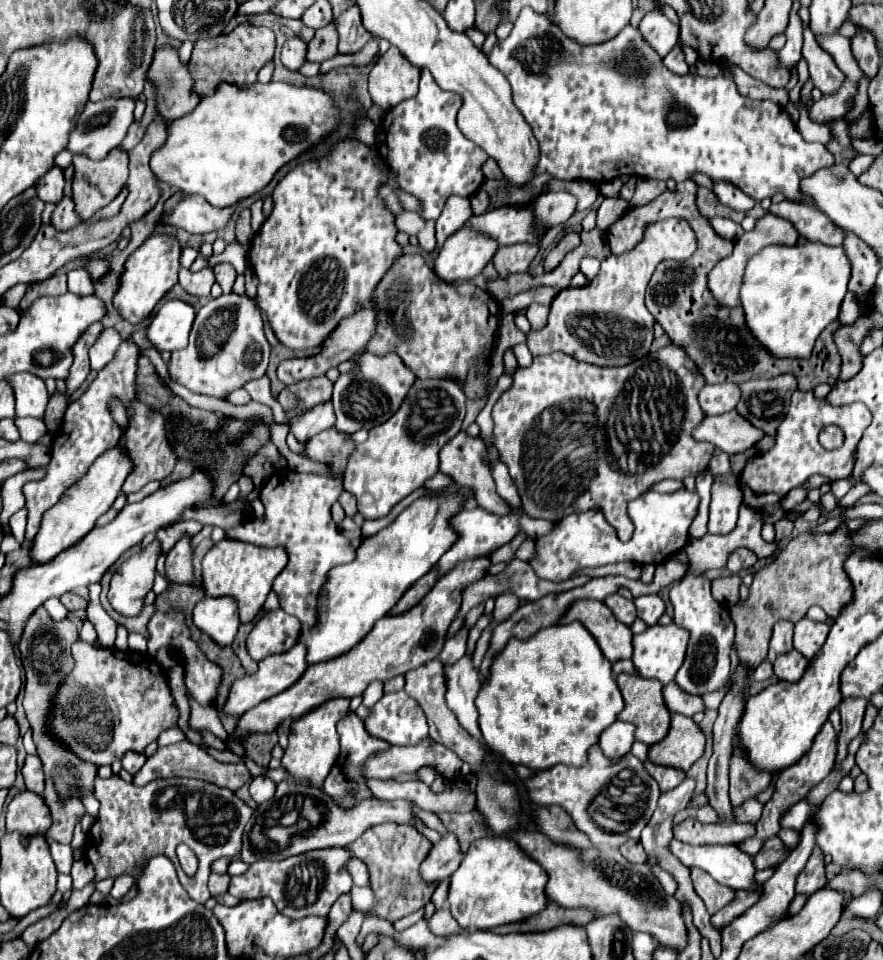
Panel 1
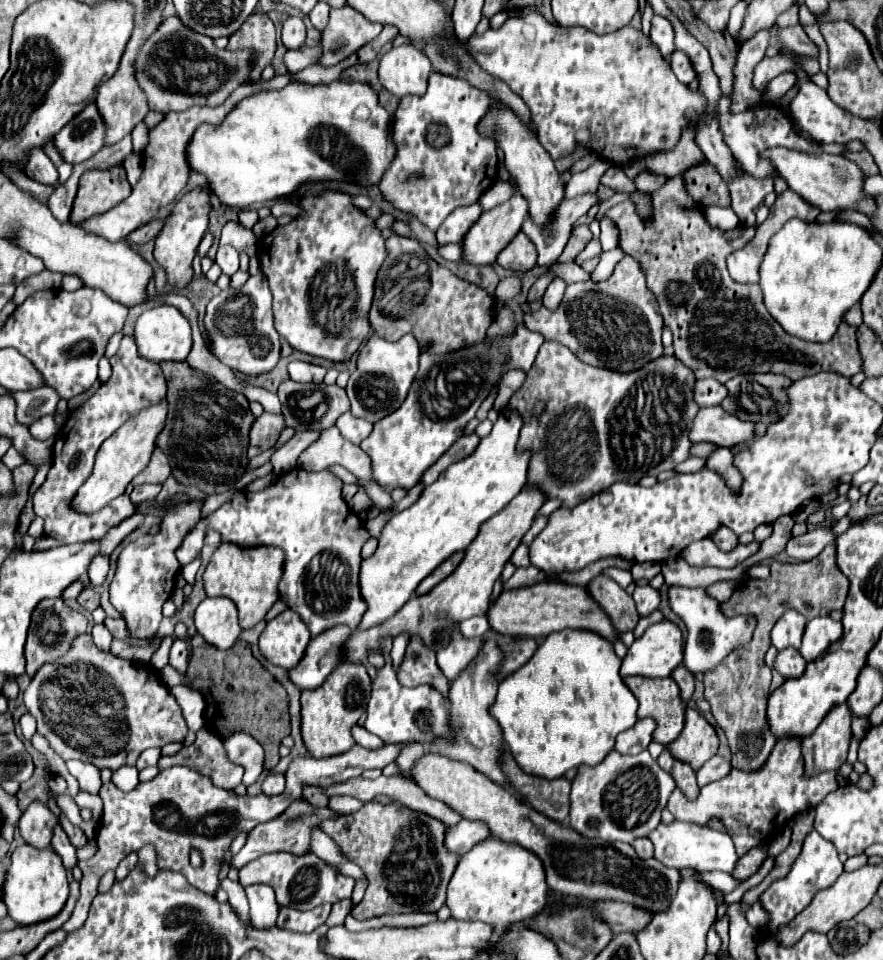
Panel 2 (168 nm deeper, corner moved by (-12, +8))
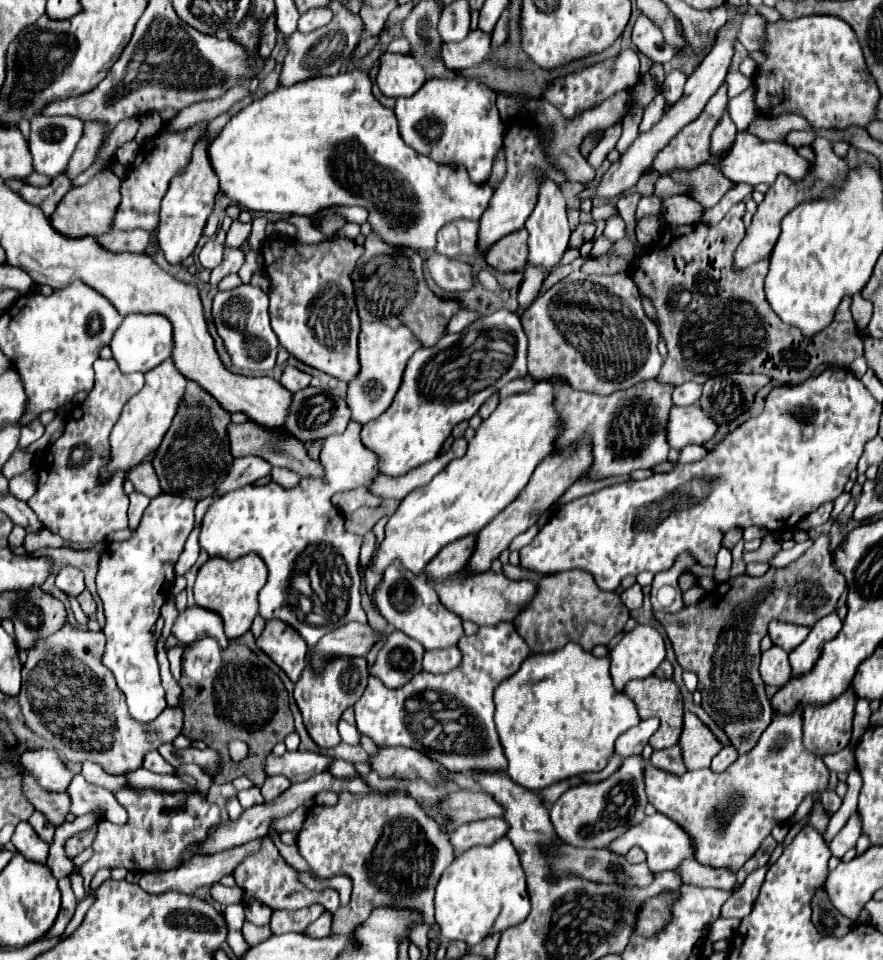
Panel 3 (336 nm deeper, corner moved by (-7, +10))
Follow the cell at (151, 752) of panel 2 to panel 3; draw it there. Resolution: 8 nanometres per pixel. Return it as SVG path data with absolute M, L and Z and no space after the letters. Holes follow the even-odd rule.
M149 752L143 760L143 768L149 772L157 772L157 774L173 774L173 766L165 762L163 756L159 756L159 752Z

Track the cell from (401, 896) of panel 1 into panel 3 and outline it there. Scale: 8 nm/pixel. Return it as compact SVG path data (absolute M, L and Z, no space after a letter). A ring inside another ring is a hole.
M341 792L337 806L309 806L305 826L297 838L301 856L321 878L345 874L353 880L349 906L333 916L333 934L353 932L357 924L381 906L419 908L427 924L435 922L435 886L455 854L449 836L439 824L419 804L403 806L405 800L403 796L353 796Z

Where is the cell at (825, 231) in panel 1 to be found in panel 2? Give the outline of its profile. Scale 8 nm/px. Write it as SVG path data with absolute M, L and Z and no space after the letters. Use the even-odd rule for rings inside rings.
M736 162L736 176L728 182L732 210L738 214L742 224L754 224L754 210L760 206L764 196L772 192L770 178L754 178L742 170Z

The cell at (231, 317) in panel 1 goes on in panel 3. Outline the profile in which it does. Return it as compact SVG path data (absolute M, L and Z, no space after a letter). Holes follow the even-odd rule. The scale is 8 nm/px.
M241 284L235 290L217 292L213 298L213 322L217 334L223 338L223 344L231 356L233 366L241 370L271 370L275 366L279 340L269 326L269 296L259 286Z

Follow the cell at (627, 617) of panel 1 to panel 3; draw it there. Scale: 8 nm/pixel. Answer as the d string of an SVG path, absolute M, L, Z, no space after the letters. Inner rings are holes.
M583 570L559 572L559 574L553 574L553 576L541 578L537 584L539 584L539 592L531 600L531 604L513 622L517 632L523 636L523 640L527 642L527 646L535 654L545 654L545 652L559 650L567 642L577 642L579 646L583 646L583 650L593 650L597 644L609 644L609 640L613 636L623 632L623 628L625 628L625 624L629 620L629 610L621 602L621 598L615 592L603 592L595 584L595 578L591 574L587 574L587 572L583 572Z

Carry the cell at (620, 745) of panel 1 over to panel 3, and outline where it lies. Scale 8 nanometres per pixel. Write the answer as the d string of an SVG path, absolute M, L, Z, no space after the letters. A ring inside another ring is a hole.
M657 718L641 720L635 728L629 728L627 732L623 732L619 736L619 740L615 742L615 754L619 754L621 758L633 756L633 754L641 754L643 748L647 746L651 734L657 728L659 728L659 720Z

